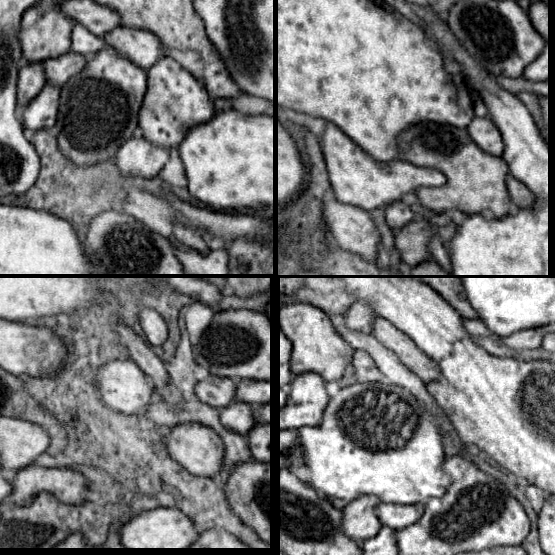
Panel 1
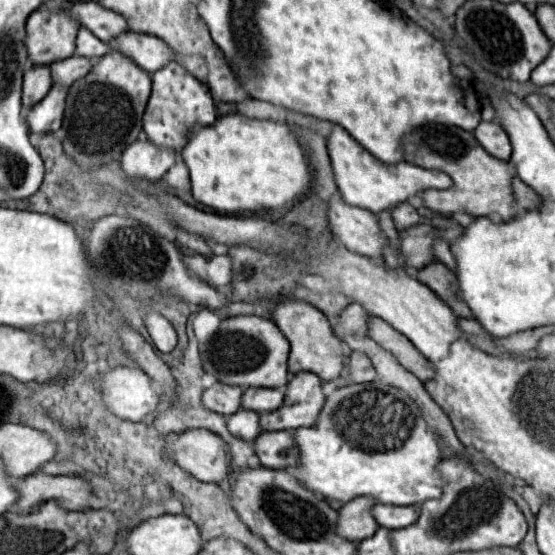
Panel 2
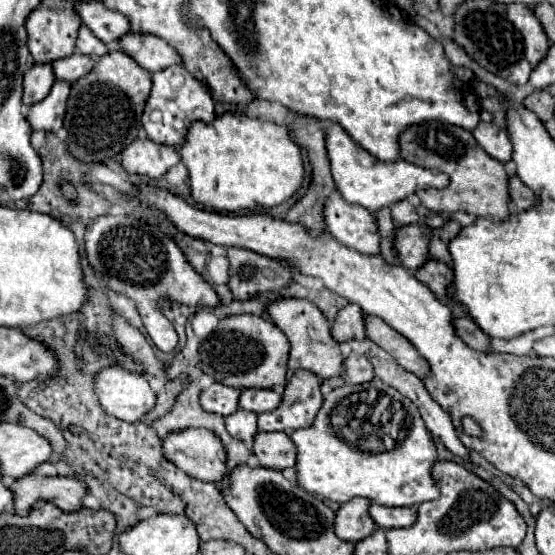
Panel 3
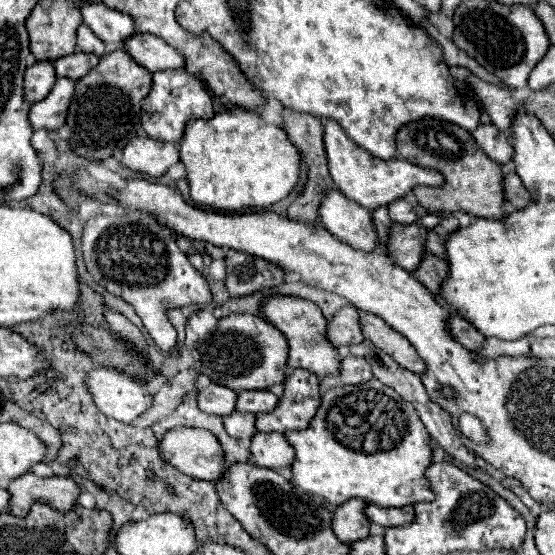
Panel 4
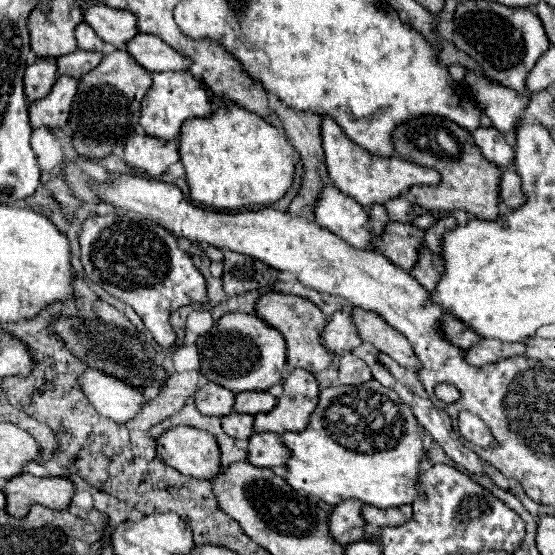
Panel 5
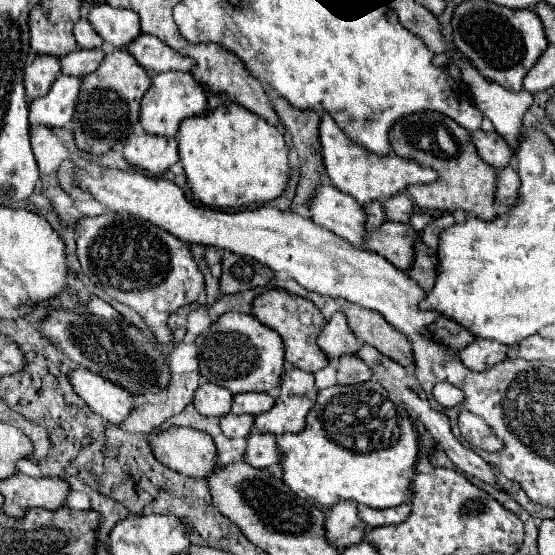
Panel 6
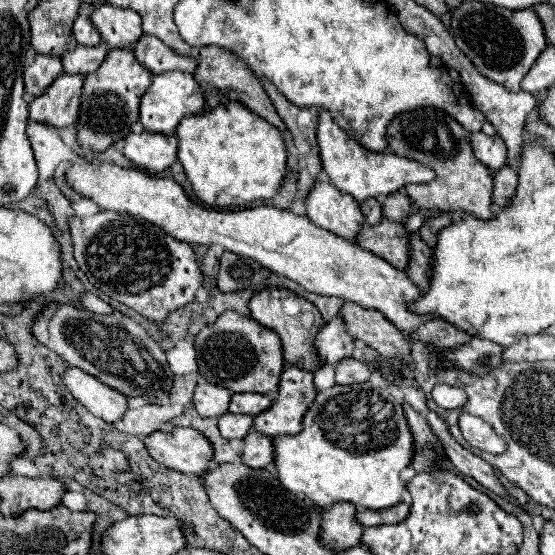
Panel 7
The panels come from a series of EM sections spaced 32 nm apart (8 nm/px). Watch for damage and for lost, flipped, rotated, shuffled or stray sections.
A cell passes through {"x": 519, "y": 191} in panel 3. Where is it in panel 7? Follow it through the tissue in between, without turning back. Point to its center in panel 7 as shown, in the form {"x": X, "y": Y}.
{"x": 506, "y": 181}

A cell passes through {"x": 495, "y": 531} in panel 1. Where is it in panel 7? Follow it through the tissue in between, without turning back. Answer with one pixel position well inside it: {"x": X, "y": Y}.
{"x": 450, "y": 522}

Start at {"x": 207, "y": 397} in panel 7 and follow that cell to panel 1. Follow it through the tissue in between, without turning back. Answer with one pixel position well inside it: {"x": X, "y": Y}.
{"x": 218, "y": 391}

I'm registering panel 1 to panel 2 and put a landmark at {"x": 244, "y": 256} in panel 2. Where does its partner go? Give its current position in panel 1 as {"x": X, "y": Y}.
{"x": 239, "y": 252}

